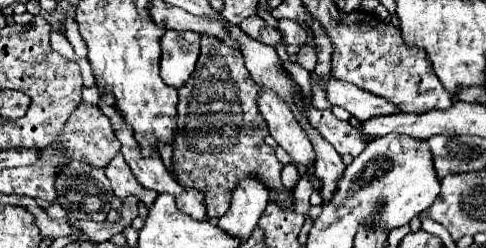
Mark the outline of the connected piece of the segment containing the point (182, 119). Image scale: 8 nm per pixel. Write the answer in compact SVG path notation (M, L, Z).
M202 35L202 49L196 69L190 81L178 89L178 99L180 101L178 101L178 115L176 115L172 173L182 187L196 189L204 195L208 219L220 219L228 211L232 199L232 187L236 187L236 183L244 179L244 175L260 175L260 179L264 179L264 183L268 183L272 191L280 191L280 195L284 195L284 187L280 181L282 163L276 159L274 149L264 143L268 129L264 117L256 107L258 85L248 75L240 51L232 51L222 43L216 43L216 39L208 39L208 35Z

